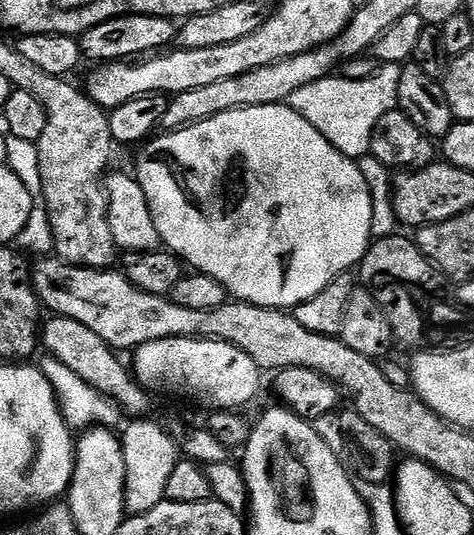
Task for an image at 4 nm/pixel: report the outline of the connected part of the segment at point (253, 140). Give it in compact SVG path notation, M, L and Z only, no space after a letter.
M287 104L229 110L208 120L191 124L187 128L167 130L162 134L164 136L156 135L148 139L138 149L139 161L133 169L133 175L138 180L141 190L145 190L145 198L149 202L149 210L153 214L159 239L183 261L184 265L191 267L192 264L195 272L204 272L209 278L221 282L221 286L225 286L236 301L256 304L262 308L293 310L301 302L313 298L313 294L321 294L321 290L325 290L329 282L350 273L363 259L373 240L371 225L376 223L369 186L362 177L356 161L339 153L317 129Z

